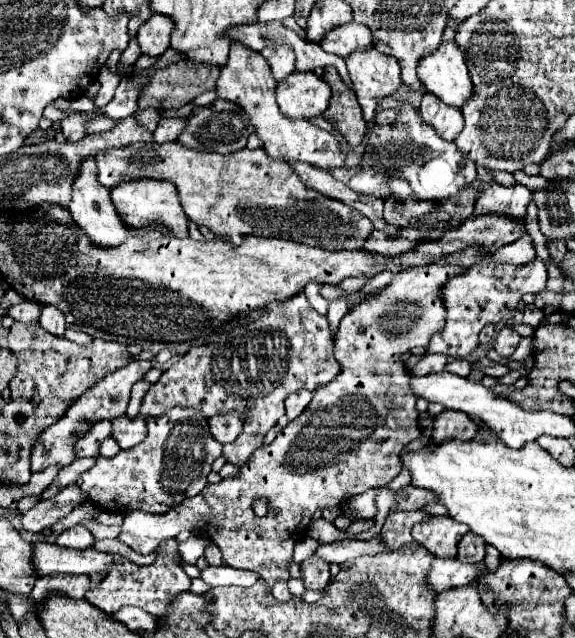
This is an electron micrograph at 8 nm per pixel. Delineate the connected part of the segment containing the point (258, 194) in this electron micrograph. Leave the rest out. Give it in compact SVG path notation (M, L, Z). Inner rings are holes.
M178 140L158 144L158 150L132 144L100 152L96 156L96 166L98 182L106 188L112 188L122 180L138 178L174 182L186 216L196 224L210 228L218 238L226 238L234 244L240 244L246 234L256 234L294 240L326 250L356 250L358 240L364 242L374 230L364 214L336 200L332 200L332 206L324 206L330 198L306 188L286 160L270 158L262 148L244 148L224 156L216 152L198 152L178 144Z

